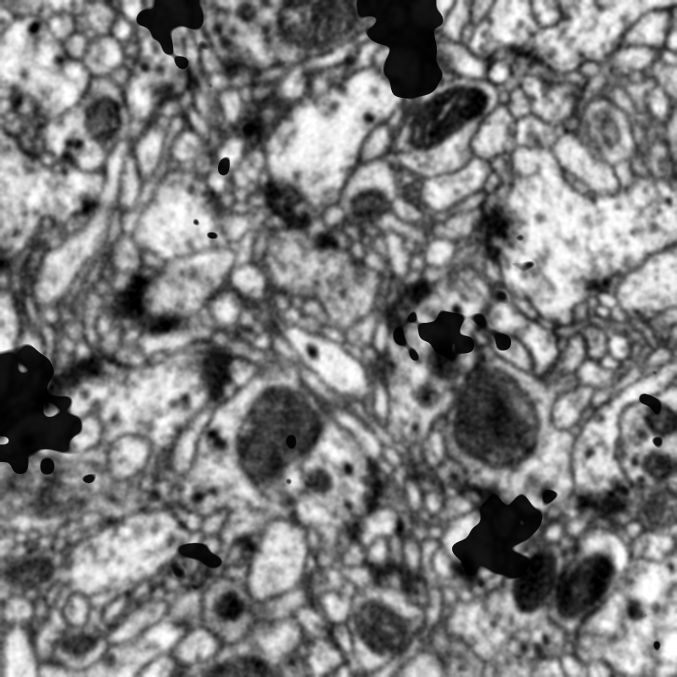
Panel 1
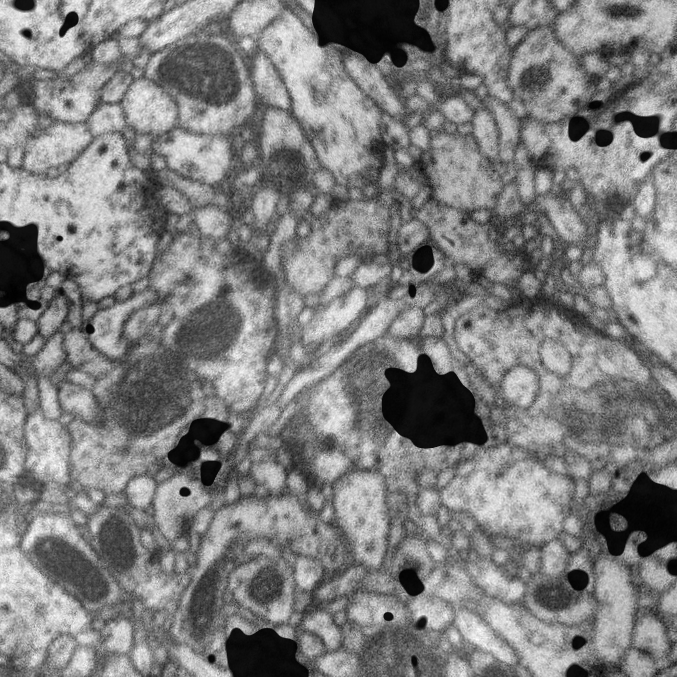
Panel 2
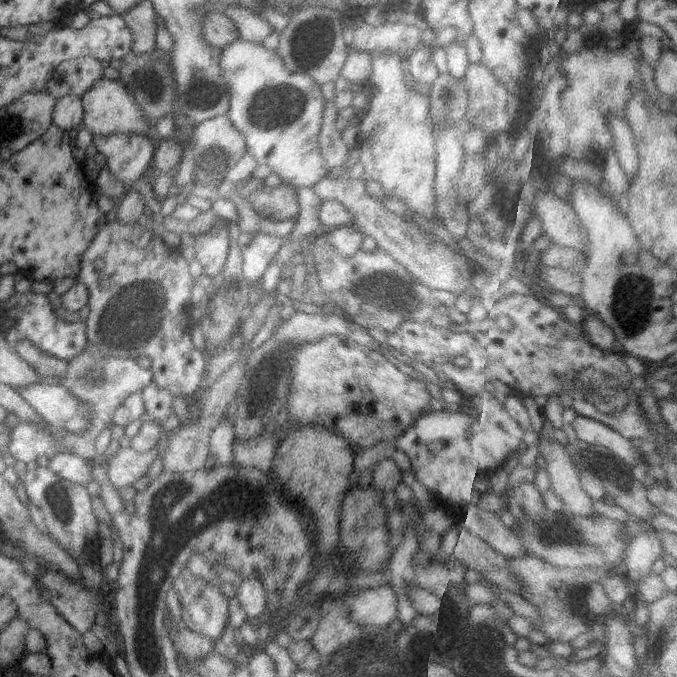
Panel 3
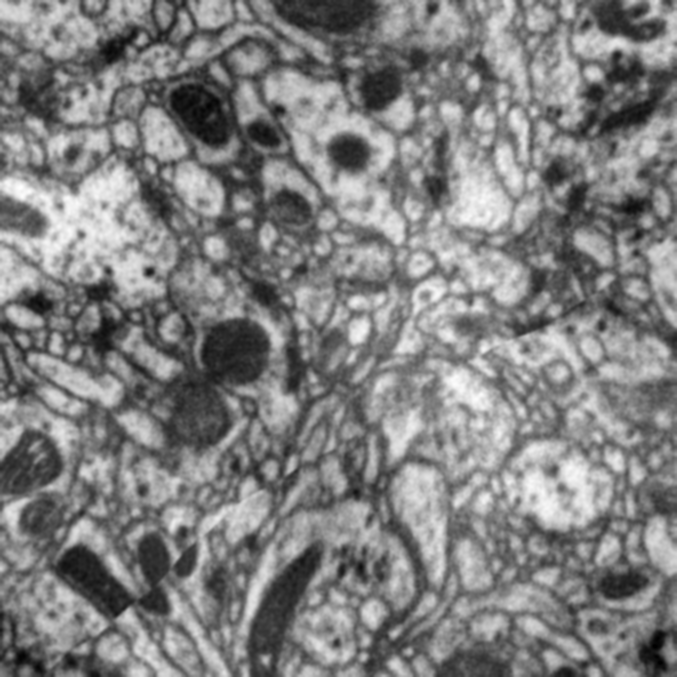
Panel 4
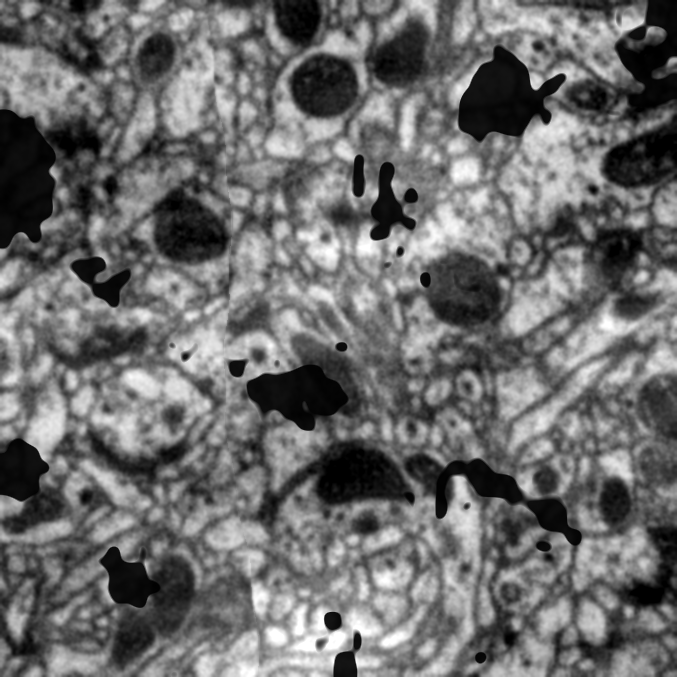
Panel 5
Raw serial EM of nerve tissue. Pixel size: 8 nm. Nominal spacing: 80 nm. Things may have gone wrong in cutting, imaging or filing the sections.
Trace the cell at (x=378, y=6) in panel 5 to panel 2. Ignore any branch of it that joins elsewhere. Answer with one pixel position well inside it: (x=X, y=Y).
(x=256, y=11)

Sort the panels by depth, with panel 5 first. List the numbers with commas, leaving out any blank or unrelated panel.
5, 3, 4, 2, 1

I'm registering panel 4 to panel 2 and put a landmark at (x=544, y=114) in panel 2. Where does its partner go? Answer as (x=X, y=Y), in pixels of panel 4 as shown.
(x=559, y=129)

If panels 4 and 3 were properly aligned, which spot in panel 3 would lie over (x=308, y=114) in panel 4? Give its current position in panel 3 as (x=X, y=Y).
(x=252, y=78)

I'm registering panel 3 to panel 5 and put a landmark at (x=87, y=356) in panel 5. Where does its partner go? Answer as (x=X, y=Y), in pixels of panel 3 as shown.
(x=511, y=379)

